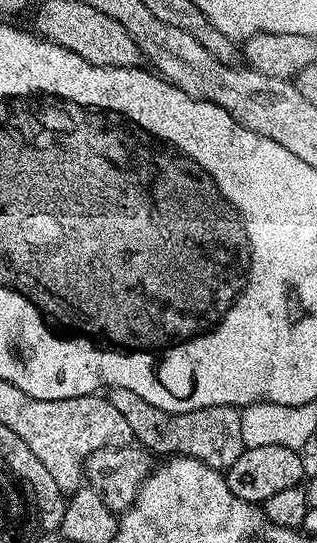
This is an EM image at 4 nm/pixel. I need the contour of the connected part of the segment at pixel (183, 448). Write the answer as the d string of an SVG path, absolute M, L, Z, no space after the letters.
M128 387L110 389L108 396L112 407L116 407L116 411L124 415L128 427L132 427L134 441L151 454L200 459L200 463L208 467L225 471L247 449L244 434L240 431L240 412L233 405L204 407L187 413L169 413L160 411L160 407L152 407L152 403L144 403L144 399L140 399L140 395L135 395L133 391L128 391Z

